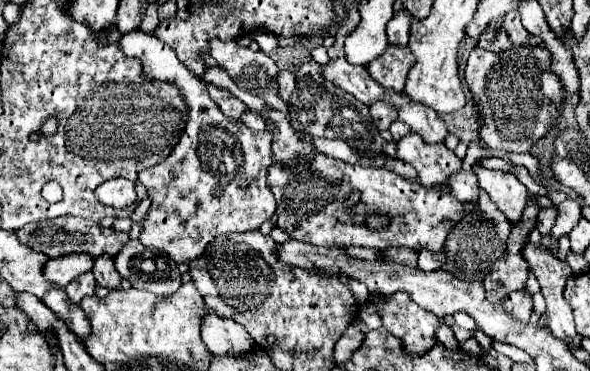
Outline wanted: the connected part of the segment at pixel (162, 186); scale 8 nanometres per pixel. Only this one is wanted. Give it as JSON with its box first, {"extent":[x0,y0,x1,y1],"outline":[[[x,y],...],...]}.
{"extent":[119,31,275,263],"outline":[[[131,31],[127,35],[121,35],[119,47],[127,57],[137,57],[143,63],[143,71],[151,79],[173,81],[181,95],[187,99],[187,105],[191,105],[189,123],[171,155],[163,163],[139,173],[139,183],[145,185],[151,199],[151,209],[143,223],[139,241],[145,247],[165,251],[175,263],[189,263],[193,259],[199,259],[205,247],[221,233],[243,233],[259,229],[259,225],[271,219],[271,215],[275,213],[275,197],[267,187],[267,169],[271,167],[271,133],[255,133],[243,123],[231,123],[231,119],[227,119],[219,111],[215,101],[209,97],[205,83],[187,67],[183,67],[183,63],[179,63],[171,47],[167,47],[153,35],[147,35],[143,31]]]}

